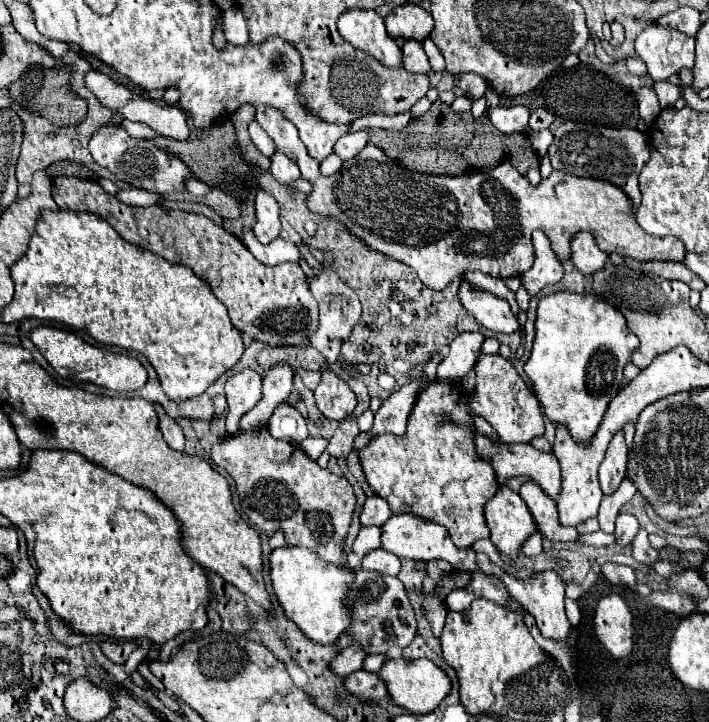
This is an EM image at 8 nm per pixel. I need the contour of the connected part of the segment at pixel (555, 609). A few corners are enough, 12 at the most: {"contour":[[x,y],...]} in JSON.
{"contour":[[476,554],[484,574],[536,618],[544,638],[568,642],[572,624],[564,614],[564,582],[538,572],[522,582]]}

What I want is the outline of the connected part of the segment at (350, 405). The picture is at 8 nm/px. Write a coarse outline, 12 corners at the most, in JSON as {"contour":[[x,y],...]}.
{"contour":[[320,368],[314,392],[328,420],[342,422],[352,414],[356,396],[330,368]]}

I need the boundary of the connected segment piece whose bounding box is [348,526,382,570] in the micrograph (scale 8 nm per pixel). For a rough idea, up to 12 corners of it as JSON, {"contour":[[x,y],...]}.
{"contour":[[360,528],[348,566],[358,570],[362,558],[380,548],[380,528]]}

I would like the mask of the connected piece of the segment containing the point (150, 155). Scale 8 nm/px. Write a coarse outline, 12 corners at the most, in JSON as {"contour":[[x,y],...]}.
{"contour":[[102,126],[88,150],[118,180],[184,192],[184,162],[122,126]]}

